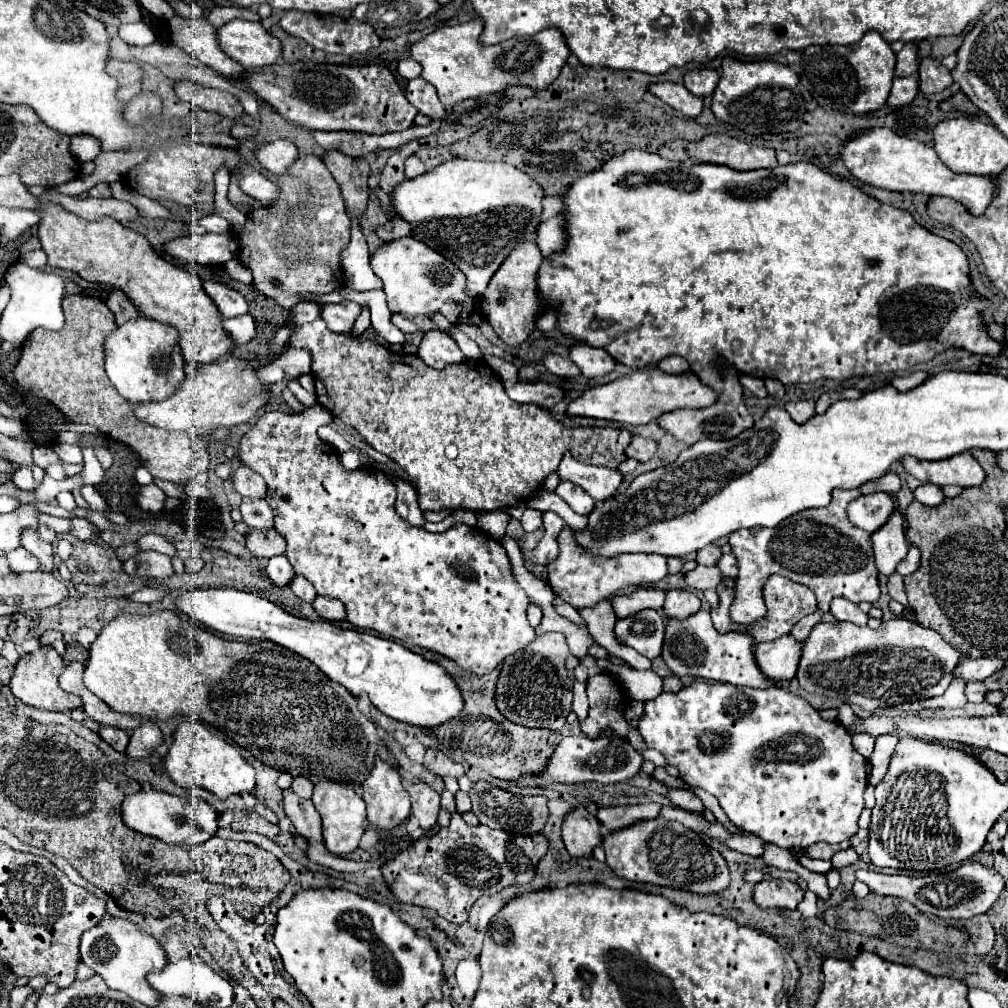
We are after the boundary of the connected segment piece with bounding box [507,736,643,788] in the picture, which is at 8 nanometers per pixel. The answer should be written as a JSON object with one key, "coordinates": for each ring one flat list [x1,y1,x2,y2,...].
{"coordinates":[[567,736,557,744,557,748,553,750,553,754,547,760,547,766,541,772,531,774,529,778,507,780,507,782,515,784,519,788,549,786,553,782,557,782,557,784,581,784,581,782,613,784,613,782,625,782,633,776,637,776,641,764,643,764,643,758,639,756,639,752,619,738,591,740,587,736]]}

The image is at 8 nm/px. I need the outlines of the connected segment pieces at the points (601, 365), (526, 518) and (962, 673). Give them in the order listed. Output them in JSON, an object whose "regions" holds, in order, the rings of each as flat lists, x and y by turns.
{"regions":[[[575,344,571,348,571,360,581,368,585,378,599,378,615,368,613,356,609,356,601,348,593,348,587,344]],[[527,508,521,516,521,526,525,532,535,532,537,528,541,528,541,512]],[[981,658,981,660,961,660,961,666,957,666,957,670,953,670,953,678,961,678,967,682,973,680,985,680,989,676,993,676,995,672,1003,670,1003,660,997,658]]]}

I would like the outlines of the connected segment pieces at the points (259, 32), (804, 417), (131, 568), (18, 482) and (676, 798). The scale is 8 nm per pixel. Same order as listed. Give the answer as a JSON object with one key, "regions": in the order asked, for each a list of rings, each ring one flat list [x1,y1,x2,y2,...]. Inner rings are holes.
{"regions":[[[229,20,217,30,217,42,245,70,263,68,281,58,281,42,265,32,259,22]],[[797,400,797,402,787,402,785,404,787,412,797,424,807,422,815,414,815,400]],[[149,550,129,558,123,564,123,572,131,576,145,576,145,578,169,578,173,576,173,566,169,556]],[[25,466,17,468,15,474,13,474,13,484,15,484,17,488,21,488,21,490,33,490,33,488,35,488,35,482,33,482,31,470,25,468]],[[669,788,669,790,667,790,667,798,669,798,675,806,685,808,685,810,689,810,689,812,701,812,701,814,705,812,703,802,701,802,695,794,691,794,691,792,687,792,687,790]]]}

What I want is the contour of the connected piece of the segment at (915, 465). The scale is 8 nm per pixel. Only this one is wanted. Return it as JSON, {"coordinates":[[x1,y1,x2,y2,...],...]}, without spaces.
{"coordinates":[[971,452,957,454,953,458,945,458,941,462,923,462,917,458,901,460,905,470,921,482,929,482,935,486,979,486,985,480,985,472,979,462,971,456]]}

